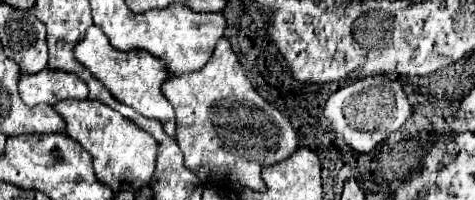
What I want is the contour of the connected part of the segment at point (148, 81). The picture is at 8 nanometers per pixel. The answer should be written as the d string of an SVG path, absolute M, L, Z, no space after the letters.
M95 26L85 32L83 40L75 46L73 54L97 80L101 80L107 86L107 90L119 102L135 108L139 114L143 114L147 118L159 120L163 124L167 136L175 140L173 106L167 102L167 98L161 92L161 84L169 78L169 70L165 68L165 64L161 64L161 60L157 60L155 56L149 56L149 52L145 52L145 50L133 50L133 52L115 50L109 44L109 38L105 36L105 32L101 32L101 28L95 28Z

